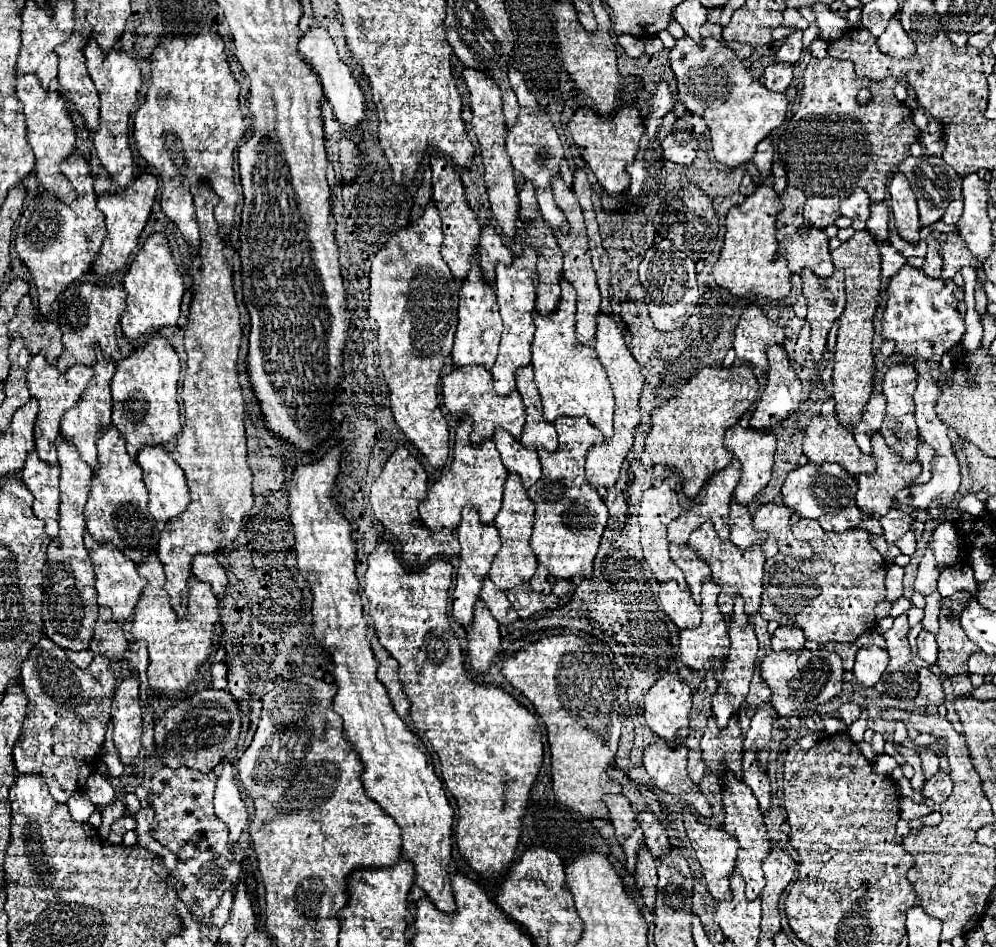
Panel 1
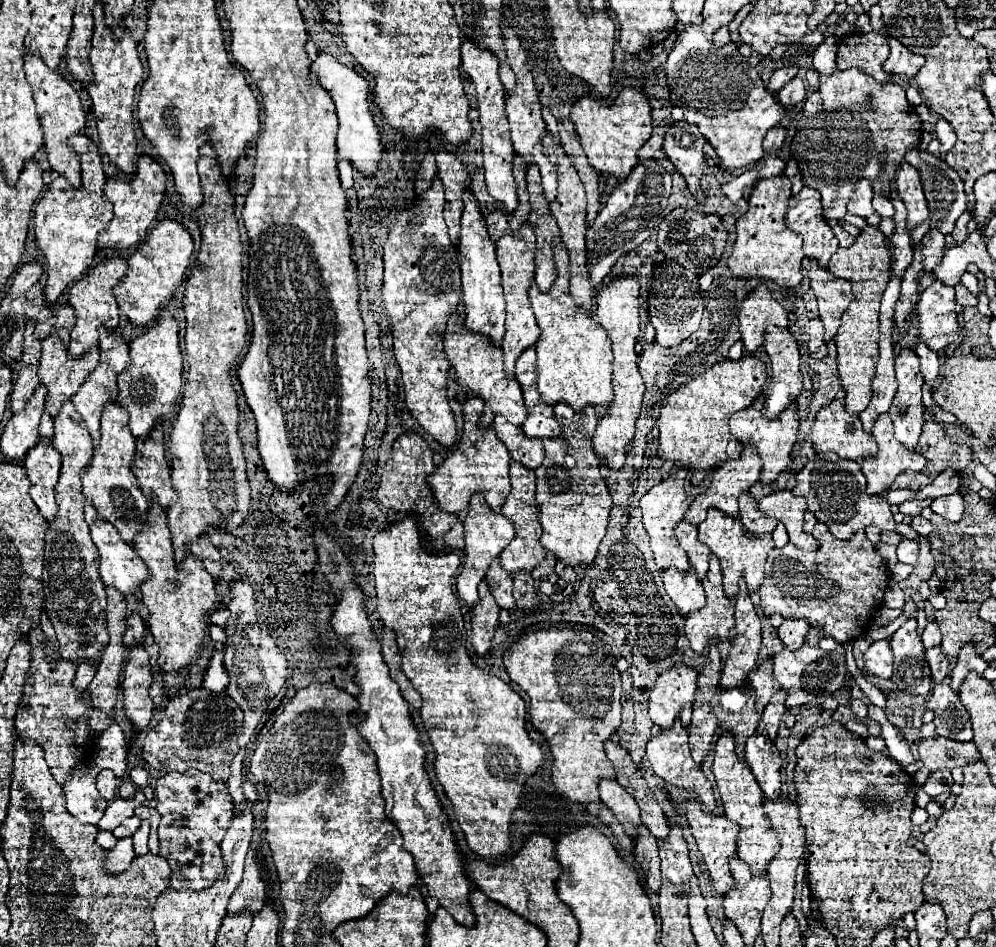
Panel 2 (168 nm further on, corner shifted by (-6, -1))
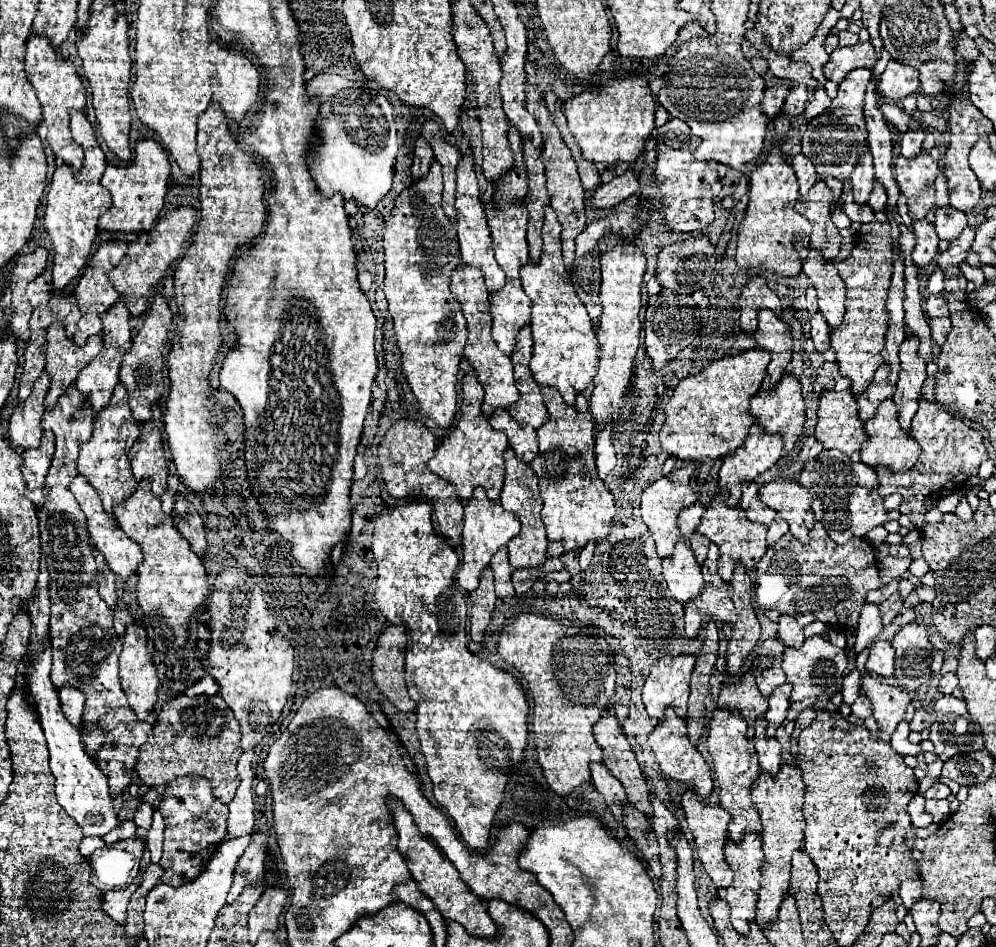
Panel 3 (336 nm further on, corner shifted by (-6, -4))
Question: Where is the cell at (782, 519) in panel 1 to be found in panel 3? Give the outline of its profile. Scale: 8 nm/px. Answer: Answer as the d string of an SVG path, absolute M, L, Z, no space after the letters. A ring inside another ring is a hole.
M776 477L770 483L760 487L760 499L778 511L790 525L790 533L800 541L808 543L808 529L804 525L804 515L812 505L812 493L802 487L796 479L780 479Z

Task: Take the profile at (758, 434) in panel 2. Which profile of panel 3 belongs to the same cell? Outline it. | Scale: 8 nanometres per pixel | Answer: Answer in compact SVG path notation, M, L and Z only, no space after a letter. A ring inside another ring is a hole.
M785 372L778 385L774 385L774 389L760 387L760 391L750 401L750 413L768 433L782 433L784 451L790 451L800 437L802 425L806 421L806 407L800 393L800 382L792 373Z

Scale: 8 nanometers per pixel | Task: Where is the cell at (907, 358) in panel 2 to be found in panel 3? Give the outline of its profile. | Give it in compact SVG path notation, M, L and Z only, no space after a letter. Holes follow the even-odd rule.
M908 335L900 345L900 379L896 383L894 403L900 413L900 425L910 431L910 421L918 409L918 397L926 379L926 361L918 355L918 337Z

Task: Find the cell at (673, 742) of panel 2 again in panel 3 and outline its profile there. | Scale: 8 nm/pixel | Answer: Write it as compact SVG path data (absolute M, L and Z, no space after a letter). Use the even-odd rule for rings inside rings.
M666 709L666 721L658 723L656 729L650 733L650 747L656 755L656 761L660 769L676 781L686 781L700 797L708 797L712 793L712 775L706 759L700 755L700 751L690 743L686 735L686 721L674 713L674 709Z

